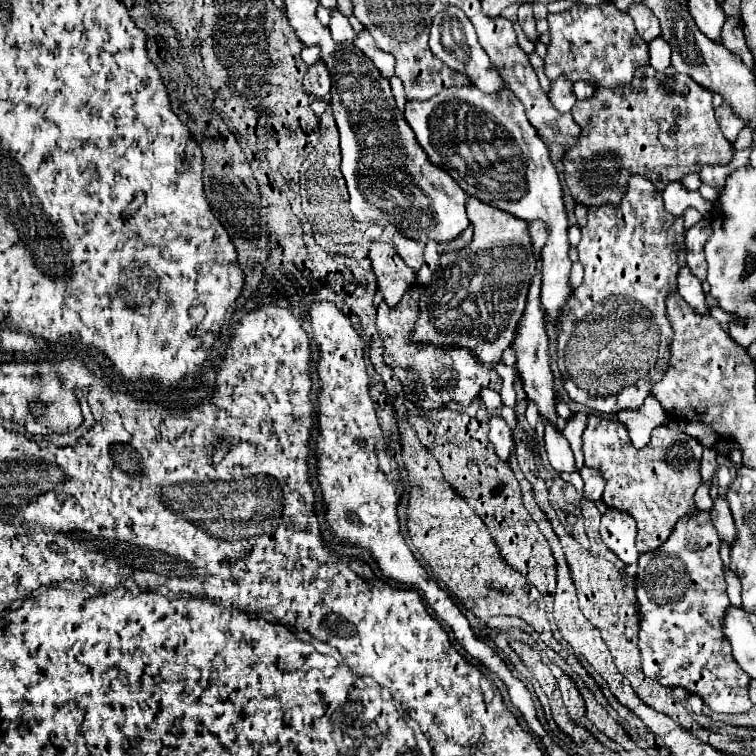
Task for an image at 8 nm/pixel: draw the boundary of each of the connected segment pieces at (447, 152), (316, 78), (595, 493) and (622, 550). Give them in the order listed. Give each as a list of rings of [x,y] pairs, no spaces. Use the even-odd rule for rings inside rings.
[[[448,87],[428,101],[406,103],[406,121],[416,133],[418,143],[428,153],[430,161],[448,171],[458,185],[472,197],[498,207],[514,217],[534,221],[546,221],[550,237],[542,251],[542,307],[552,325],[558,325],[558,317],[564,305],[572,297],[570,267],[568,259],[568,221],[562,199],[562,183],[556,165],[550,159],[548,147],[542,143],[530,121],[526,119],[520,99],[510,91],[502,89],[494,95],[478,91],[478,87]],[[474,163],[486,169],[488,177],[496,179],[474,179]]]
[[[316,61],[314,65],[308,67],[308,73],[304,75],[304,91],[316,97],[324,97],[330,91],[330,73],[326,71],[326,63]]]
[[[582,467],[580,475],[584,479],[584,497],[590,501],[600,501],[602,499],[602,491],[604,491],[604,479],[600,475],[600,471]]]
[[[608,509],[602,515],[600,535],[602,535],[602,541],[608,545],[608,549],[612,549],[618,555],[618,559],[622,559],[626,565],[632,565],[638,561],[636,523],[630,515],[618,509]]]

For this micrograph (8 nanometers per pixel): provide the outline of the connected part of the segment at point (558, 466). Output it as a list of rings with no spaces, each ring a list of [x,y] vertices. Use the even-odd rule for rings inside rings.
[[[546,423],[546,431],[544,431],[544,447],[546,447],[546,455],[550,465],[558,471],[558,473],[572,473],[576,469],[574,465],[574,455],[570,451],[570,445],[566,443],[566,437],[562,435],[560,429],[550,427],[550,423]]]

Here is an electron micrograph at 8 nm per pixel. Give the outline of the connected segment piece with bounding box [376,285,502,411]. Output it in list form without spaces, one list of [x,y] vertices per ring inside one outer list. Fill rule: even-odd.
[[[422,285],[410,287],[398,307],[388,309],[386,303],[382,301],[378,305],[378,317],[376,317],[376,327],[380,331],[380,337],[384,341],[386,353],[384,361],[386,365],[392,367],[394,375],[400,379],[406,397],[420,409],[438,409],[444,407],[448,401],[460,403],[460,405],[470,405],[472,399],[480,395],[484,387],[490,387],[494,391],[500,391],[502,379],[494,369],[482,367],[470,351],[464,347],[434,347],[430,343],[410,343],[410,331],[414,329],[418,317],[420,317],[420,295],[424,293]]]

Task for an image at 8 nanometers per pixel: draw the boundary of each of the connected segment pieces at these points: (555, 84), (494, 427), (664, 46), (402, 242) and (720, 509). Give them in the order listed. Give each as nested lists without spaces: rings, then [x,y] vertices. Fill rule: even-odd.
[[[562,77],[552,81],[552,89],[550,89],[548,97],[550,97],[552,105],[562,113],[570,111],[574,107],[574,103],[576,103],[576,95],[572,91],[572,83],[568,79],[562,79]]]
[[[494,415],[488,425],[490,425],[490,443],[494,445],[498,457],[502,457],[504,461],[508,461],[510,453],[514,449],[512,429],[508,427],[508,423],[500,415]]]
[[[662,37],[650,41],[650,65],[656,71],[666,71],[670,67],[670,45]]]
[[[394,233],[394,247],[398,251],[398,255],[412,267],[412,269],[420,269],[420,265],[424,263],[424,243],[418,243],[414,239],[406,239],[402,233]]]
[[[718,495],[714,499],[714,507],[710,511],[712,515],[712,523],[718,531],[718,535],[726,541],[726,543],[734,543],[734,537],[736,537],[736,529],[734,529],[734,521],[732,521],[732,513],[728,509],[728,501],[724,495]]]

